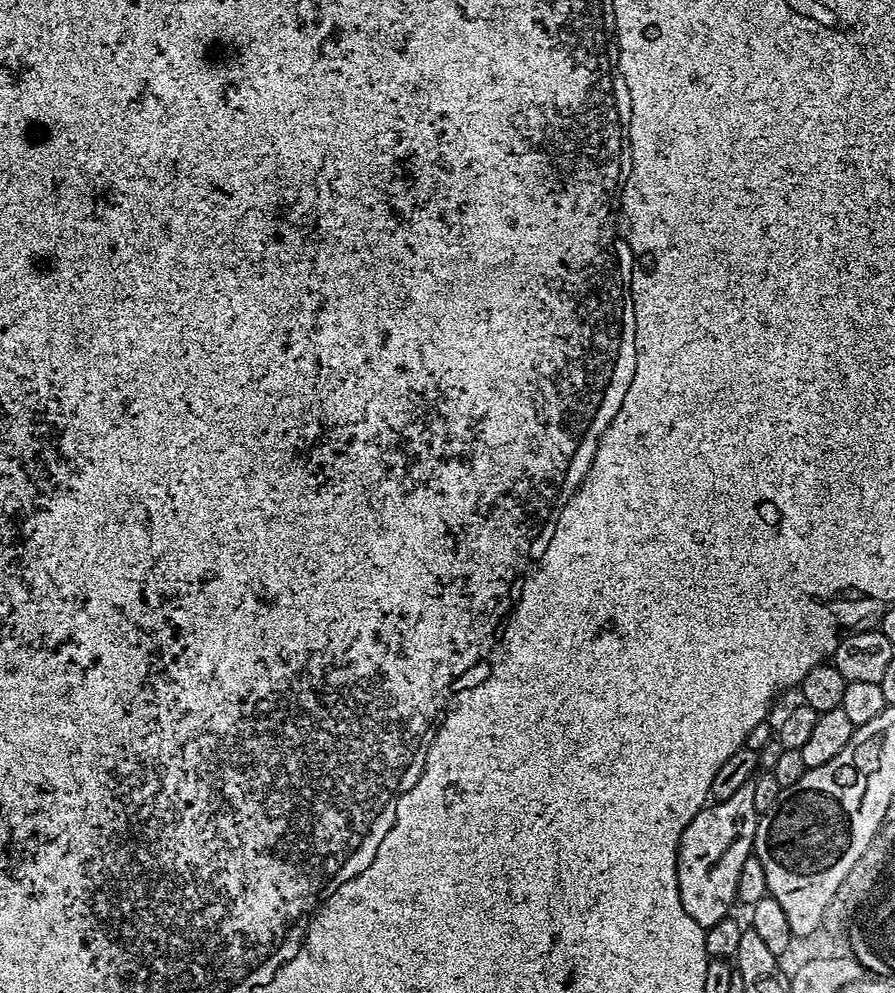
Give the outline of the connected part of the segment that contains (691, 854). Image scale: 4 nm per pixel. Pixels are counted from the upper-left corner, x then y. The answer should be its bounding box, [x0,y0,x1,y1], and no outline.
[676,780,762,929]

